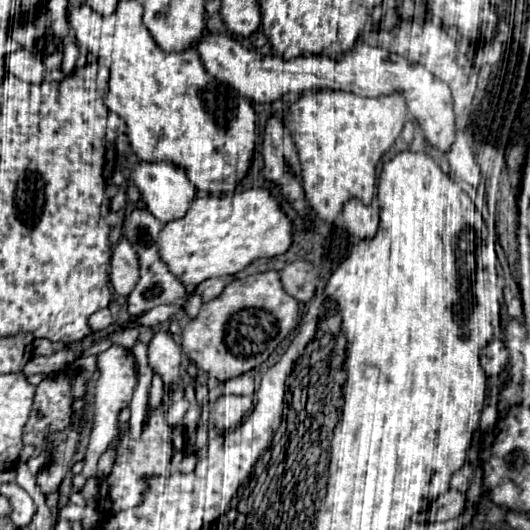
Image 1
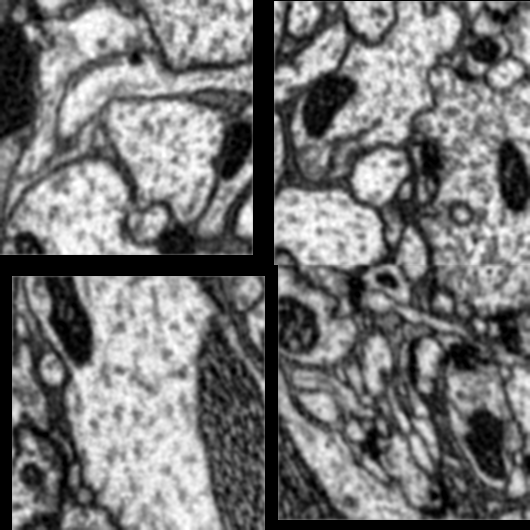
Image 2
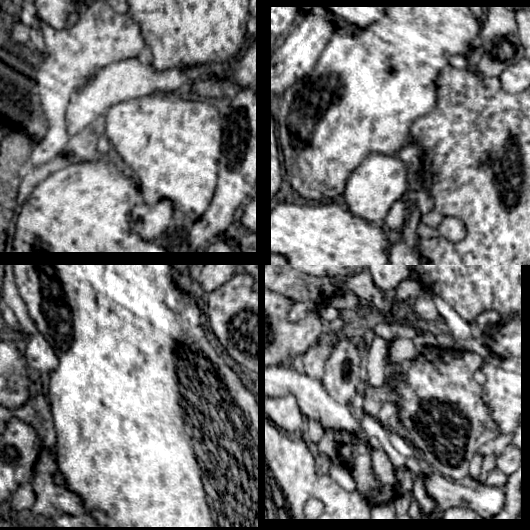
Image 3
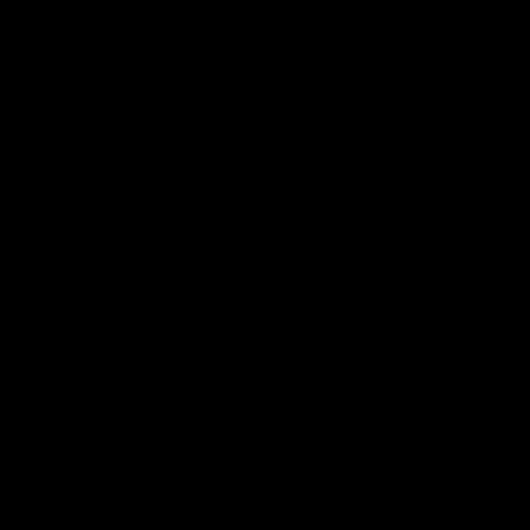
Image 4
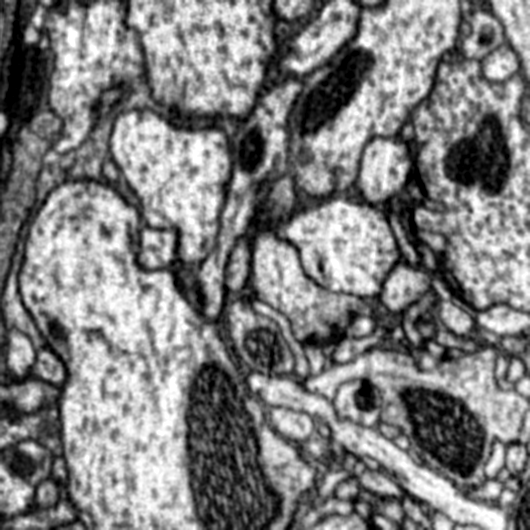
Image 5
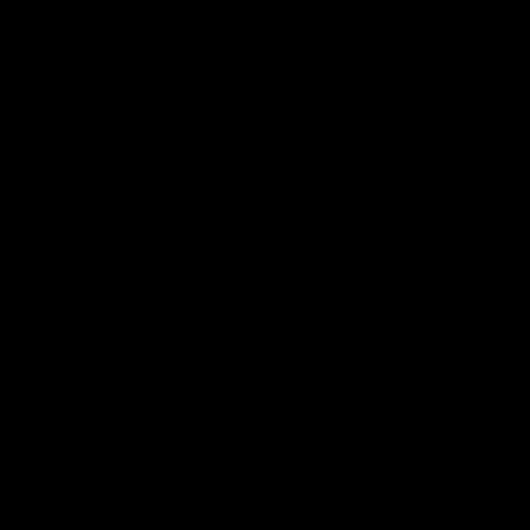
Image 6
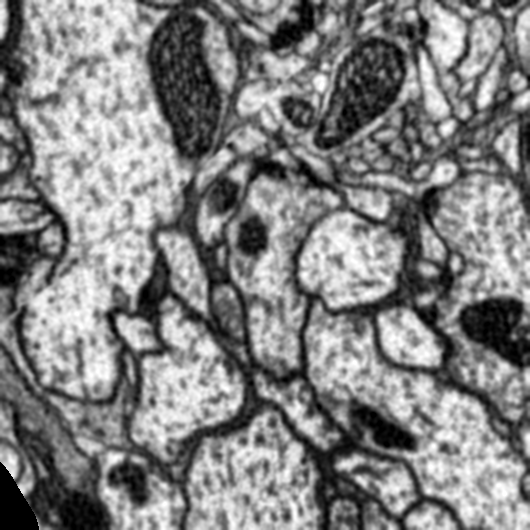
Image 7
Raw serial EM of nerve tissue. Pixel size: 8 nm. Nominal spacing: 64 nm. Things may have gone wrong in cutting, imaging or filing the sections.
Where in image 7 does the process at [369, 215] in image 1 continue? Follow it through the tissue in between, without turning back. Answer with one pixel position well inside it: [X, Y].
[138, 333]

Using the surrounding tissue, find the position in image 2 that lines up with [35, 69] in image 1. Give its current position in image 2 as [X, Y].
[495, 77]

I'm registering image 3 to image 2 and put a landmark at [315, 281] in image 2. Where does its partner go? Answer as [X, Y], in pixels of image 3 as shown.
[282, 282]

